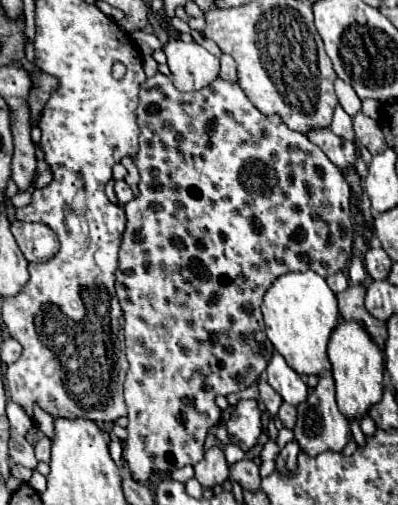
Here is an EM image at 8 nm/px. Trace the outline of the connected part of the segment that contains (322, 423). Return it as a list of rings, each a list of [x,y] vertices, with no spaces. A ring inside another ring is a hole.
[[[331,371],[319,375],[319,383],[315,385],[315,389],[311,389],[309,397],[297,405],[297,425],[293,427],[293,433],[299,447],[311,457],[323,451],[343,451],[343,447],[351,439],[349,419],[339,411],[335,403],[335,381]]]

